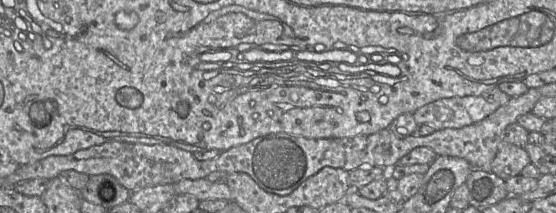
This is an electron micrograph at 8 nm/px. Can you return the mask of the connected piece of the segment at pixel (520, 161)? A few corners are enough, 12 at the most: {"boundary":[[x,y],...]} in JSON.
{"boundary":[[502,141],[491,171],[506,181],[530,163],[523,147]]}

